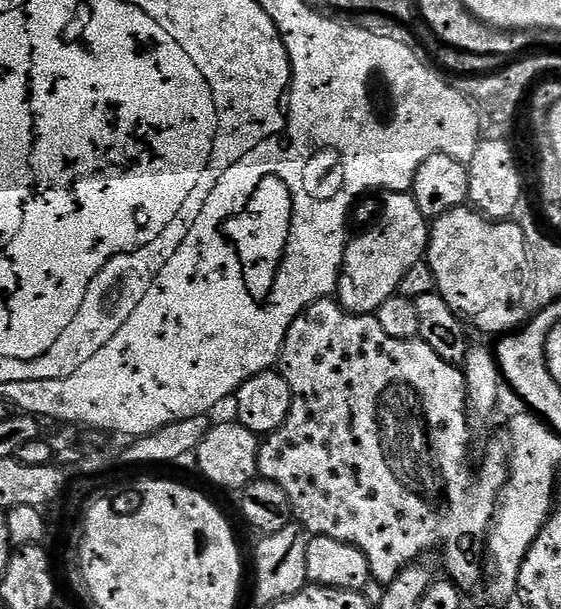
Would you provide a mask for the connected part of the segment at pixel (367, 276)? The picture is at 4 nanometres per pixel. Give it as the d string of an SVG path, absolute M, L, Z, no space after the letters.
M387 192L384 199L386 205L382 208L382 217L367 232L347 243L338 279L338 303L357 316L377 313L378 308L401 289L404 274L408 274L412 266L423 263L430 244L431 225L410 192Z

